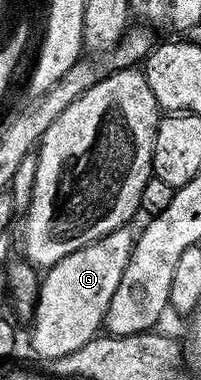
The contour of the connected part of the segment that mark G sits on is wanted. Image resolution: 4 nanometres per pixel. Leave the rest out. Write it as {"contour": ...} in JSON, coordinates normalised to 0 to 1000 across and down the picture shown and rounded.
{"contour":[[[622,592],[527,613],[488,634],[308,676],[214,716],[199,771],[169,800],[159,839],[159,924],[204,934],[219,950],[328,939],[368,918],[408,918],[428,897],[473,892],[517,861],[527,813],[547,808],[547,782],[627,718],[627,697],[657,674],[667,608]]]}

